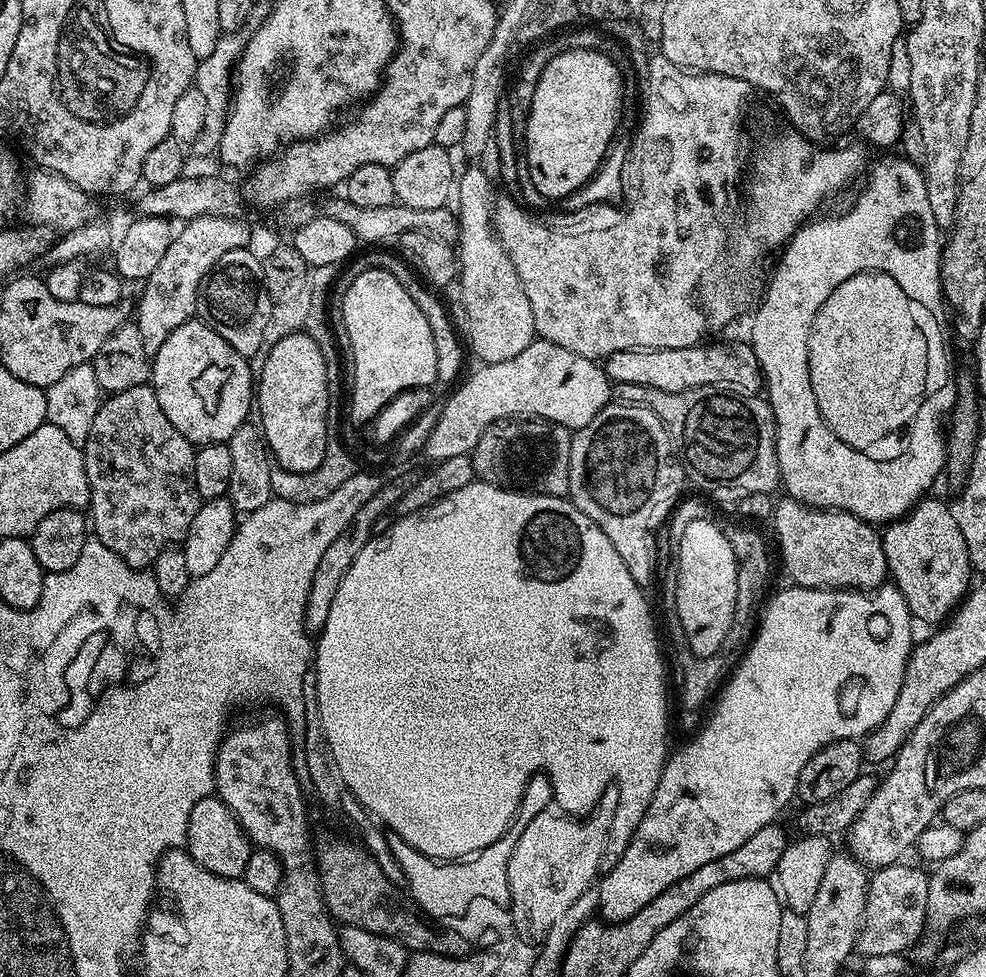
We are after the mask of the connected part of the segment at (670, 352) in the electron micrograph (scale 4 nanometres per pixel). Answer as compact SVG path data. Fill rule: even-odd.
M701 342L693 348L635 348L616 352L603 361L602 367L613 385L637 384L663 392L723 386L725 389L739 390L744 394L756 394L764 388L764 371L760 369L758 354L754 354L751 343L708 343Z

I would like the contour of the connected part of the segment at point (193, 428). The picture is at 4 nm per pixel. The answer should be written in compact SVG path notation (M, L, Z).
M193 318L185 322L182 326L178 326L178 330L174 330L170 334L170 338L166 338L162 342L162 346L150 360L150 383L152 389L156 392L158 398L158 406L162 406L166 418L170 418L170 422L174 422L174 430L178 430L178 434L182 434L193 446L203 446L205 444L227 444L228 439L234 434L234 430L238 430L238 426L242 426L249 419L248 411L254 408L254 372L248 369L249 361L242 354L238 354L238 350L234 350L223 340L207 322L201 322L199 319Z

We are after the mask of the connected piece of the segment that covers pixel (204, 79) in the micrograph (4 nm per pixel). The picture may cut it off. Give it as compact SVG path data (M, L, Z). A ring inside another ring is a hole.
M219 42L209 57L199 61L196 65L196 74L193 85L205 95L206 117L201 134L191 141L185 149L183 160L183 174L186 178L204 178L219 175L219 151L222 134L225 133L225 122L231 108L234 91L233 68L238 58L237 51L226 50L225 43Z

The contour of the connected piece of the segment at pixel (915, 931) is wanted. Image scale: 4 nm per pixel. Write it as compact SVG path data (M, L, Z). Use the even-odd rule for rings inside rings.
M897 862L894 864L887 864L885 868L875 869L871 873L870 879L868 881L868 897L866 898L866 906L864 907L864 917L860 919L860 932L856 935L856 952L861 957L867 958L870 956L881 956L882 954L904 954L907 953L907 948L915 949L919 940L923 937L925 933L925 908L928 905L928 892L929 892L929 875L926 872L922 872L918 868L911 868L910 865L904 864L905 862Z

